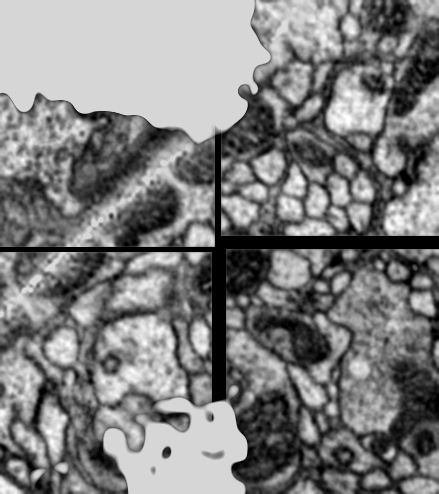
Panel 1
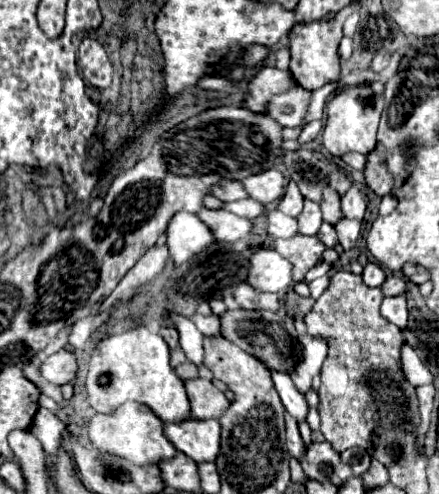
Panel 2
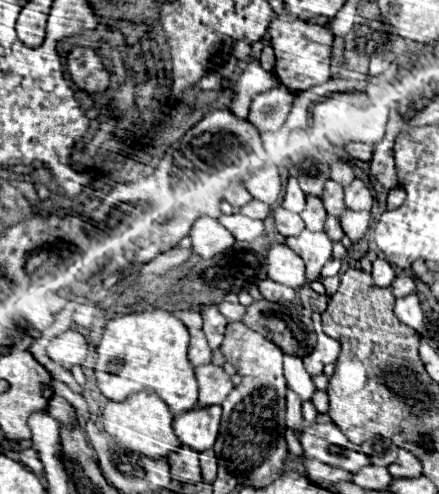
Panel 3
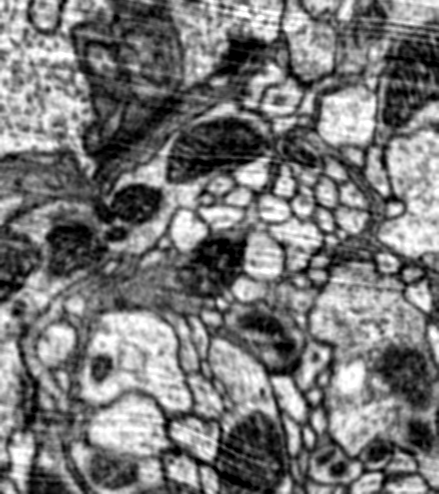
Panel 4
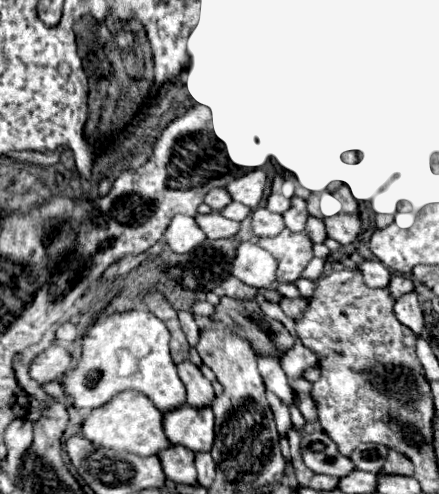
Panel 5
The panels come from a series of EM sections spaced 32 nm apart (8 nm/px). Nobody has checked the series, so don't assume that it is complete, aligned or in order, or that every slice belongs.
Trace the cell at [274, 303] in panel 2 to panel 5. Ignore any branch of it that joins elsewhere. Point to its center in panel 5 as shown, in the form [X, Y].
[232, 286]

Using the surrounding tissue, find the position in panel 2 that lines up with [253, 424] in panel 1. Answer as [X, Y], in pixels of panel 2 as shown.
[246, 440]

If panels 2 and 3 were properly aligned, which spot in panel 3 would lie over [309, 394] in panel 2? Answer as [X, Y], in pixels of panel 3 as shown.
[321, 382]

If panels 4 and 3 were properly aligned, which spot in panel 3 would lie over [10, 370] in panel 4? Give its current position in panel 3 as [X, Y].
[21, 366]

